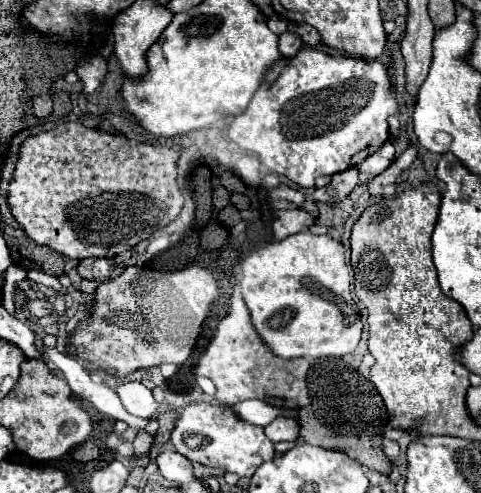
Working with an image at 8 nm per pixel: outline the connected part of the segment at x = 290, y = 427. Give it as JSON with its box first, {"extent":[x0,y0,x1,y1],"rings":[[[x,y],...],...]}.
{"extent":[264,416,300,442],"rings":[[[278,416],[268,426],[264,426],[264,434],[272,442],[296,440],[298,438],[298,432],[300,432],[300,424],[292,416]]]}

